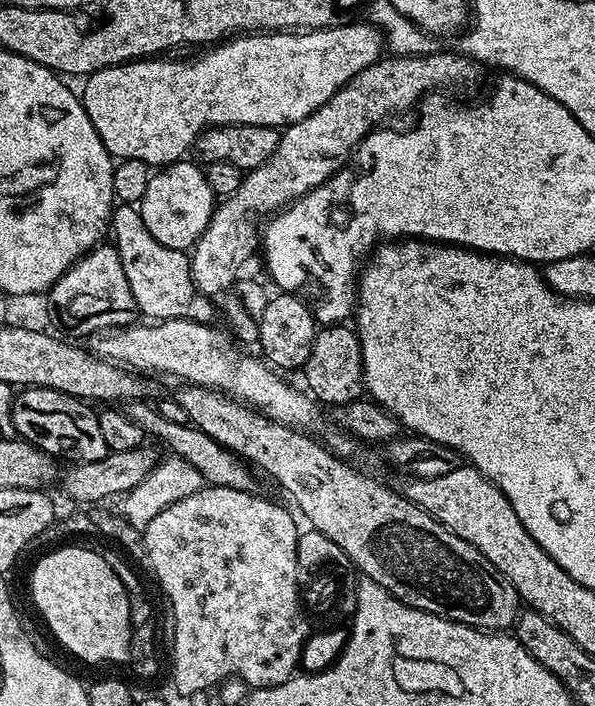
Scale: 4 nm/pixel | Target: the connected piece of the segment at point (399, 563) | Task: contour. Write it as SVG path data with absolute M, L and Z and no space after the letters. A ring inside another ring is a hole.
M186 383L177 388L180 389L174 392L174 399L182 410L186 410L189 421L210 434L214 442L257 469L262 468L270 479L277 480L300 507L299 515L304 515L311 527L326 534L330 542L342 546L353 565L359 571L361 568L377 589L389 592L392 599L399 600L401 605L417 608L430 616L441 616L454 624L465 624L472 629L503 633L504 628L511 629L515 625L516 617L522 611L522 601L511 582L477 548L470 546L470 542L458 538L458 534L439 524L426 509L407 500L403 491L396 489L395 492L382 481L351 468L347 459L337 456L321 441L320 445L314 437L308 436L312 434L307 431L269 420L263 412L249 408L241 400L235 400L216 388Z

